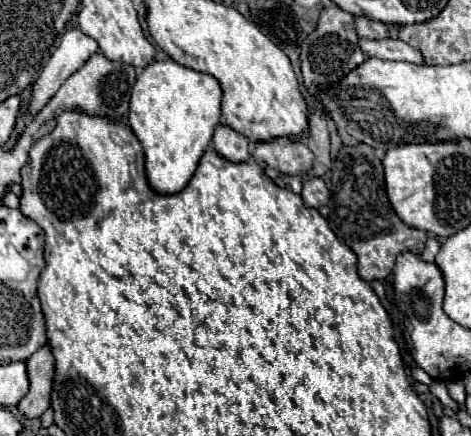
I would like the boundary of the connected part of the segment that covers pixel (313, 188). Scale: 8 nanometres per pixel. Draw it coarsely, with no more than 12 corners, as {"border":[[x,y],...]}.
{"border":[[304,176],[306,206],[328,204],[330,192],[322,178]]}

